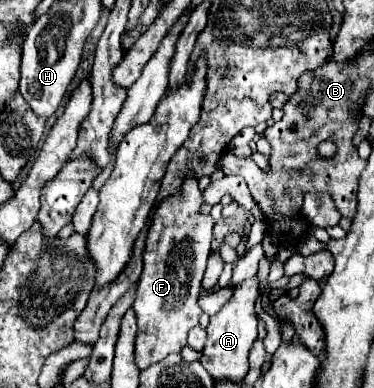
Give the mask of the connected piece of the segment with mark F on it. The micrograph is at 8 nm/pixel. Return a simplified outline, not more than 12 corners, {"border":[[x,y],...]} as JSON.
{"border":[[203,195],[155,211],[133,303],[139,369],[179,353],[199,323],[213,239]]}

